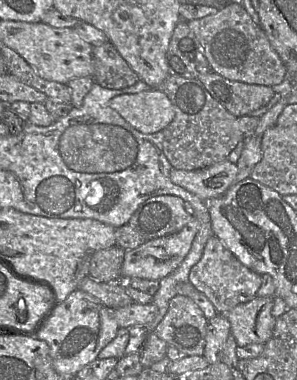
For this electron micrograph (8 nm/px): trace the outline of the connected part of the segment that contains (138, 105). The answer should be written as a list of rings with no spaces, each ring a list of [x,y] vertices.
[[[158,89],[119,95],[112,98],[109,105],[132,127],[144,134],[164,130],[175,117],[169,97]]]

